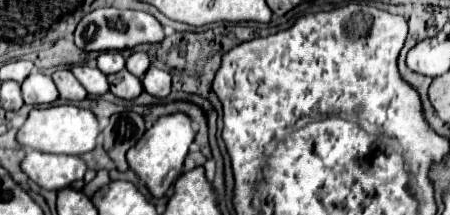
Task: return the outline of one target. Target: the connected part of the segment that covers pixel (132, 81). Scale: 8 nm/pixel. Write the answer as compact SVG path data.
M121 70L117 74L111 74L107 76L109 80L109 90L117 96L117 98L123 98L123 100L133 100L137 98L141 92L143 92L143 84L137 76L133 76L131 72L127 70Z

